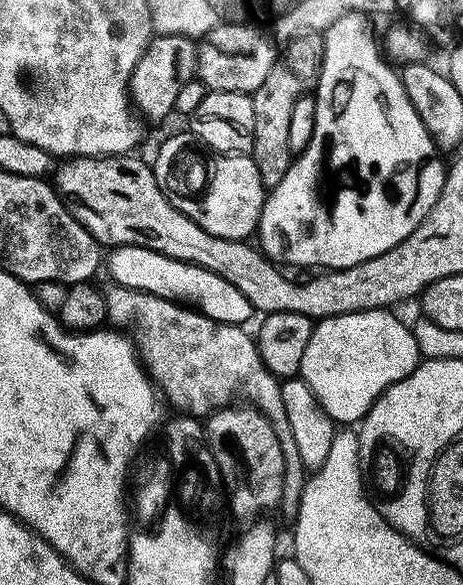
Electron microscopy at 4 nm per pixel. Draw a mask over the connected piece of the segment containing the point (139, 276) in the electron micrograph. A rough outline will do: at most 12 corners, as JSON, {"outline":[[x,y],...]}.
{"outline":[[115,247],[104,271],[240,327],[254,306],[224,277],[152,249]]}

